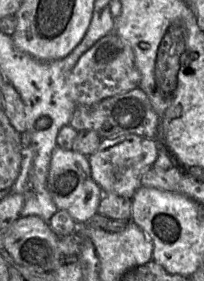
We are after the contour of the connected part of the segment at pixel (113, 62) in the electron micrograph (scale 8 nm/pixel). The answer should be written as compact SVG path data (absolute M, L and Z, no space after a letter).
M112 32L96 41L69 74L71 96L77 104L93 105L105 98L139 87L141 75L130 44Z

